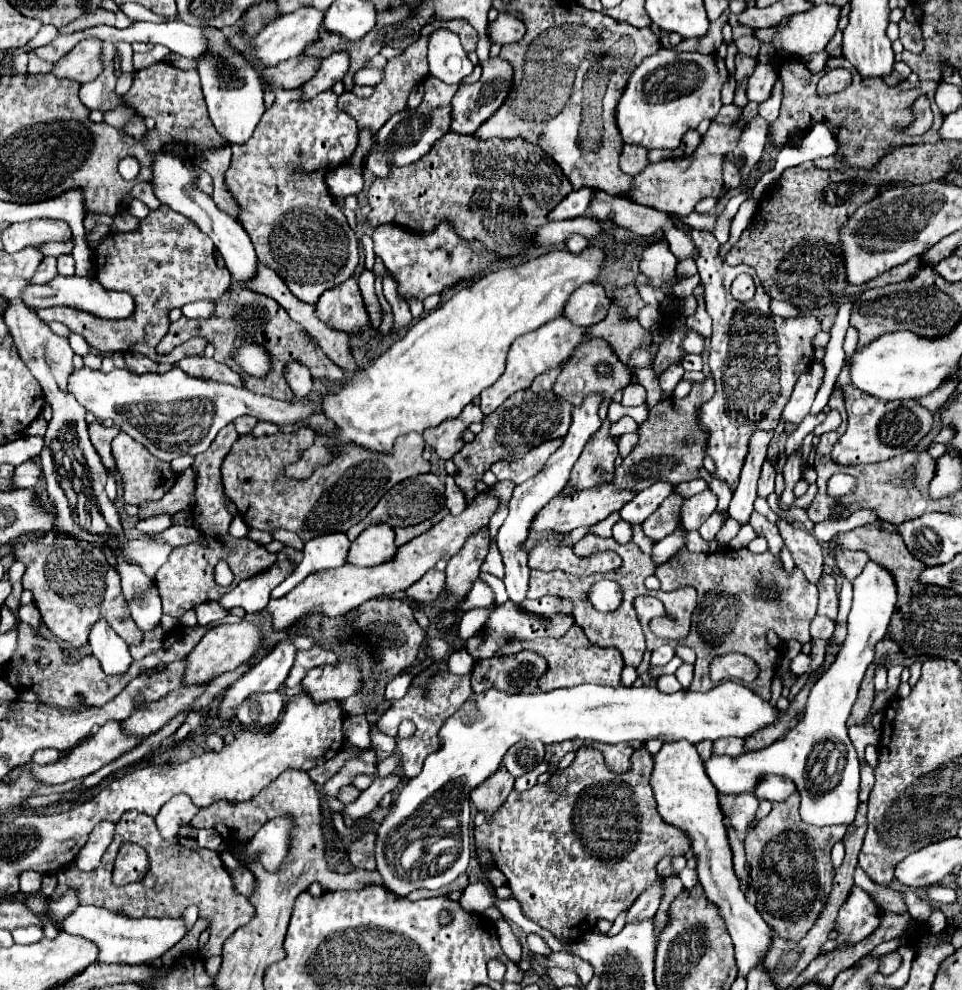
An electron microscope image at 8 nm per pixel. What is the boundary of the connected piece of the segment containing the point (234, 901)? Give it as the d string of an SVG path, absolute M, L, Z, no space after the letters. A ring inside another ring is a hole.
M138 811L124 813L122 819L116 823L114 839L94 873L82 873L76 865L66 865L66 869L60 869L56 877L58 887L50 896L52 900L64 897L68 891L76 891L80 905L96 905L108 911L122 911L128 917L180 917L188 905L198 905L200 915L212 919L208 927L207 951L202 951L203 957L222 955L224 941L238 927L246 925L246 921L250 921L250 917L254 915L254 907L250 905L250 901L234 891L232 879L216 851L198 849L196 841L188 837L164 841L154 825L154 817L142 815ZM122 841L138 843L146 849L150 857L150 873L146 873L146 877L134 885L114 887L110 881L112 865L118 853L118 845L122 845Z

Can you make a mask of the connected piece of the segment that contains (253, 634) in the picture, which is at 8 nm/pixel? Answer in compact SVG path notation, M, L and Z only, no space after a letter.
M242 619L240 623L222 623L212 627L202 639L200 643L192 649L190 657L186 659L186 669L182 675L182 685L206 685L210 681L214 681L218 675L226 673L226 671L234 671L240 663L244 663L250 655L254 655L260 647L260 639L262 639L262 629L258 621L250 621L250 619Z

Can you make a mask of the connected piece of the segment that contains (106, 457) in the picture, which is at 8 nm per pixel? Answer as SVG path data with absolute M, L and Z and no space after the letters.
M92 423L92 425L88 427L88 431L90 431L90 441L92 441L96 453L100 455L104 467L106 467L108 471L114 471L114 459L110 457L110 441L118 435L120 429L118 429L118 427L106 429L106 427L102 427L100 423Z

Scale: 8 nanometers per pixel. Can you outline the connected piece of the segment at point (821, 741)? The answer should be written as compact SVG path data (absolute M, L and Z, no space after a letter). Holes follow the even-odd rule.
M868 561L868 565L864 567L864 571L854 579L854 601L852 601L852 609L848 615L848 637L842 643L842 653L838 655L838 661L834 661L834 665L820 677L820 681L814 685L814 689L810 691L806 709L804 709L804 717L802 721L796 723L796 727L792 727L786 733L786 739L778 739L776 743L772 743L766 749L760 749L758 753L744 753L740 757L726 757L726 755L712 755L708 761L704 761L704 769L706 775L710 777L710 781L714 783L714 787L718 789L718 793L744 793L744 791L754 791L754 785L758 783L758 777L762 773L774 773L774 775L786 775L794 781L802 803L802 821L808 825L850 825L850 821L854 821L856 815L856 807L858 807L858 785L860 785L860 763L854 751L854 745L848 739L848 731L846 731L846 719L850 715L850 709L856 701L858 695L858 687L862 683L862 677L866 673L866 667L874 661L874 645L884 639L884 633L888 629L892 611L896 605L896 585L894 579L890 577L890 573L886 569L882 569L880 565L874 565L874 561ZM840 757L846 759L846 767L838 775L838 761Z

